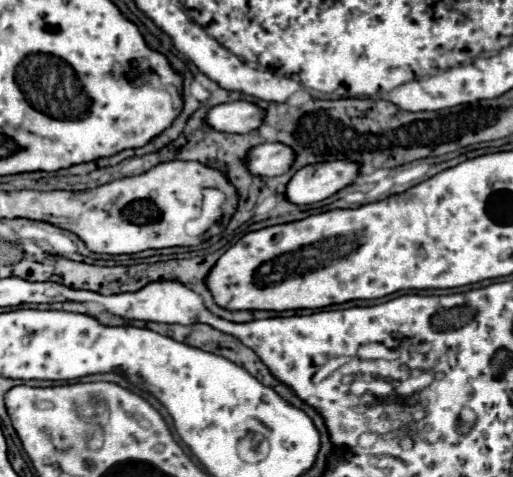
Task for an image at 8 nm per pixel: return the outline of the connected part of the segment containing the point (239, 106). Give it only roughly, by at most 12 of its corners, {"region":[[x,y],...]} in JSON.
{"region":[[238,100],[214,106],[206,120],[220,132],[248,134],[266,110]]}

